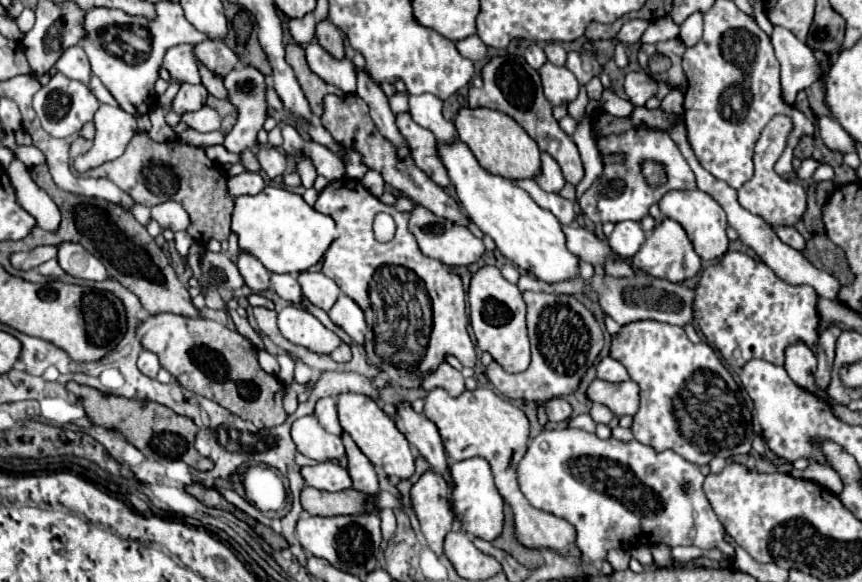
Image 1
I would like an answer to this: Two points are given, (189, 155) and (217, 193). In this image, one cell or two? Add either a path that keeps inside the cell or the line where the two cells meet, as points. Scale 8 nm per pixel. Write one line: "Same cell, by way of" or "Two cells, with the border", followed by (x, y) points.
Same cell, by way of (200, 172)

